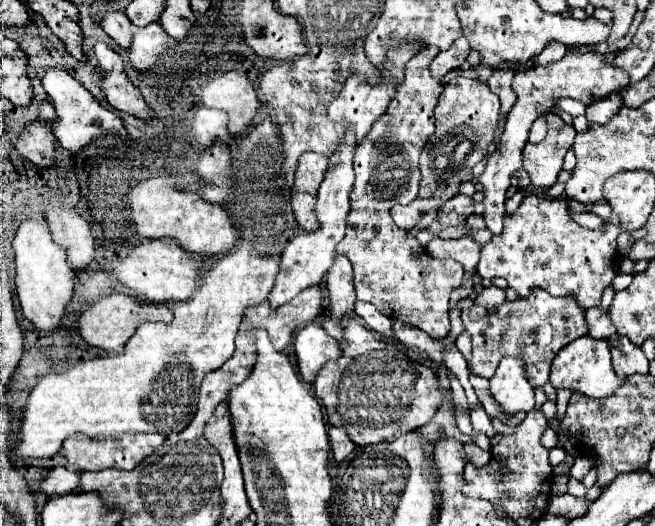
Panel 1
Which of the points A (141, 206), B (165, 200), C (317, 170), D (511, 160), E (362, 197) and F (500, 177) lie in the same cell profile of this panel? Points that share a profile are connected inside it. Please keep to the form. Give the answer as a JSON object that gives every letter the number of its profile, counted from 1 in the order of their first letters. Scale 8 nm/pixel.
{"A":1,"B":1,"C":2,"D":3,"E":4,"F":3}

